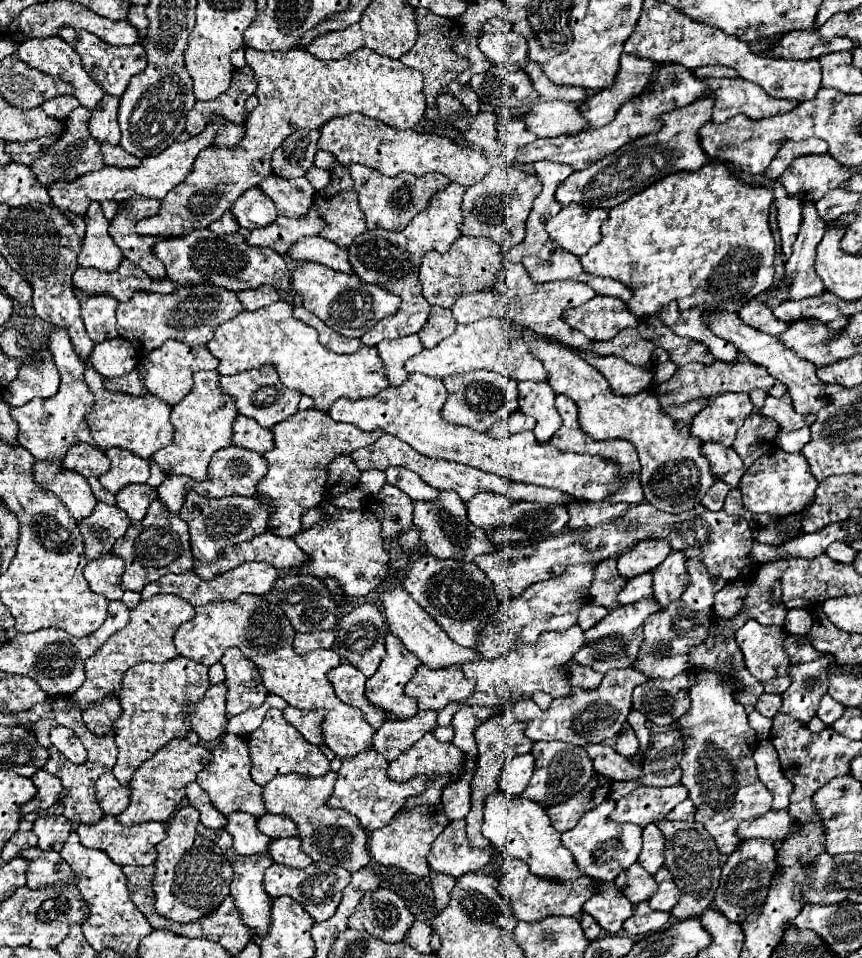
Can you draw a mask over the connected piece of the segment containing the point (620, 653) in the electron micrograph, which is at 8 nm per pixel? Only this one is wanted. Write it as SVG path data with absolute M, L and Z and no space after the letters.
M654 595L650 597L644 597L632 605L624 605L624 607L616 607L612 609L598 625L594 625L592 629L588 629L584 635L586 635L586 643L572 659L580 665L586 665L586 667L592 667L600 673L606 673L610 669L626 669L630 665L634 665L636 657L638 657L638 651L640 651L640 645L644 641L644 621L648 615L660 611L662 607L656 605L656 601L652 601Z

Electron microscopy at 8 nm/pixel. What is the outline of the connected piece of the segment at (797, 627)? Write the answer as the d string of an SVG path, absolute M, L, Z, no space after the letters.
M792 609L786 615L784 629L792 635L808 635L812 627L812 613L808 609Z

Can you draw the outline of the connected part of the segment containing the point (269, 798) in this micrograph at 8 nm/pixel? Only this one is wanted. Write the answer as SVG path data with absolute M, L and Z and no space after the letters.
M328 771L322 777L302 777L302 775L280 775L274 777L264 787L264 803L268 813L280 813L290 817L296 823L298 837L302 843L302 851L314 861L314 863L328 863L328 865L340 865L348 869L350 873L362 869L368 865L370 855L366 851L366 831L360 827L356 817L352 817L346 811L330 809L326 805L332 787L336 781L336 773Z

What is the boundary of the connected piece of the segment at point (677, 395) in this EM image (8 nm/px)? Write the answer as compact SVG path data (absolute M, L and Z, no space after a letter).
M716 361L716 365L702 365L702 363L690 363L684 365L680 369L676 369L674 377L668 379L664 385L660 385L660 389L654 389L654 395L660 401L662 409L668 407L676 407L676 405L684 405L688 401L696 401L696 399L706 399L718 393L750 393L752 389L766 389L768 395L772 397L782 397L786 393L786 385L780 383L778 379L774 379L762 365L756 363L724 363L724 361Z

